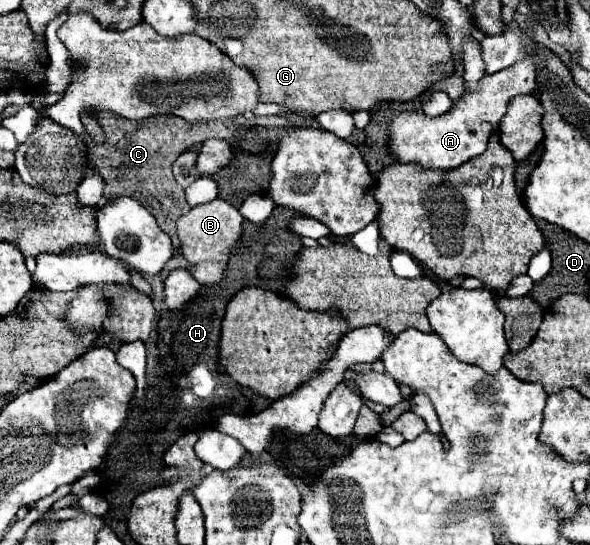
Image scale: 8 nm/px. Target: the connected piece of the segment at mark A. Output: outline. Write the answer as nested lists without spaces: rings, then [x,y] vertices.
[[[526,55],[516,65],[502,69],[494,75],[484,75],[478,91],[466,91],[452,109],[438,117],[428,117],[416,111],[404,111],[390,123],[390,151],[400,163],[420,163],[424,169],[454,169],[464,161],[484,153],[492,131],[498,129],[500,119],[506,113],[506,105],[514,95],[532,93],[536,87],[536,69],[542,65],[542,57]]]

